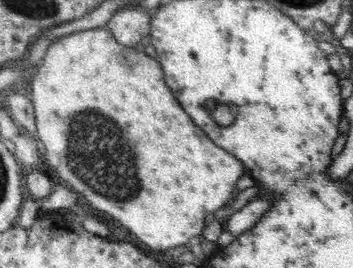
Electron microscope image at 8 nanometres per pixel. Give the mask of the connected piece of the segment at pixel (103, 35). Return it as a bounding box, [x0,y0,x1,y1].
[30,26,246,251]

